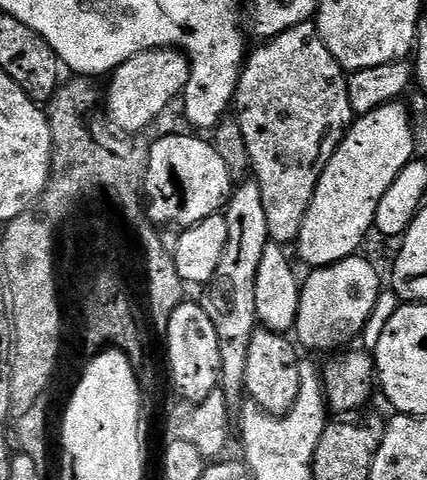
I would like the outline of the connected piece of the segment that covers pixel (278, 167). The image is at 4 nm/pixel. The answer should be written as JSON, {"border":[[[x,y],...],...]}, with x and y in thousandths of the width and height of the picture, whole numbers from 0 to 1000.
{"border":[[[733,42],[703,48],[693,56],[635,77],[621,90],[607,94],[614,96],[597,110],[593,104],[569,133],[567,154],[557,167],[557,185],[548,194],[543,219],[550,229],[557,225],[553,250],[560,256],[562,271],[569,273],[571,294],[578,300],[593,375],[602,377],[609,390],[609,415],[618,423],[618,450],[628,454],[628,490],[639,508],[670,515],[677,513],[677,502],[679,508],[696,504],[703,490],[703,473],[712,473],[712,448],[731,423],[731,406],[740,406],[740,390],[749,381],[749,365],[759,365],[759,348],[768,348],[768,331],[778,331],[778,323],[787,323],[787,306],[796,306],[796,298],[808,290],[820,263],[829,258],[834,240],[815,215],[813,146],[801,142],[794,127],[778,115],[778,106],[768,106],[768,98],[759,98],[759,90],[745,71],[745,54]]]}

